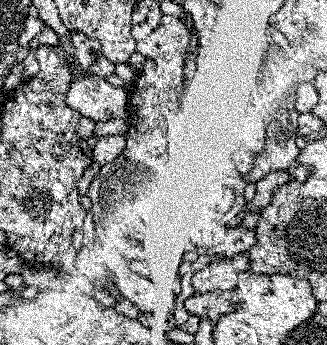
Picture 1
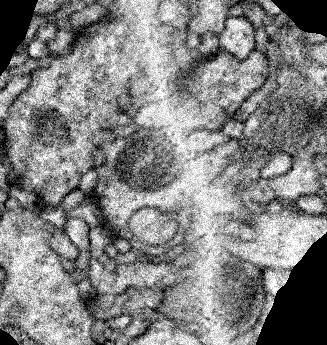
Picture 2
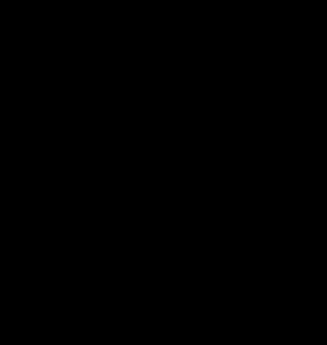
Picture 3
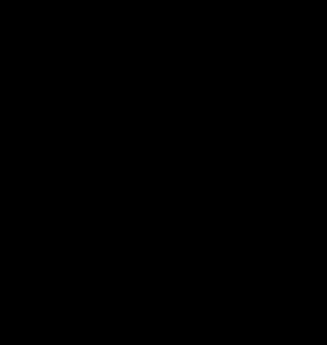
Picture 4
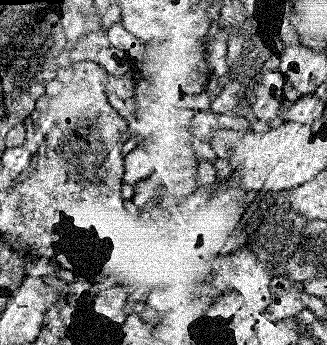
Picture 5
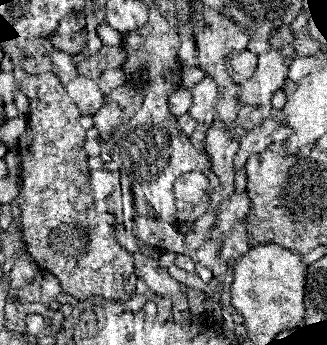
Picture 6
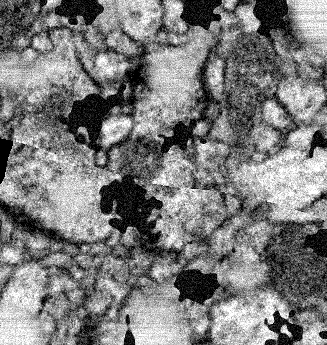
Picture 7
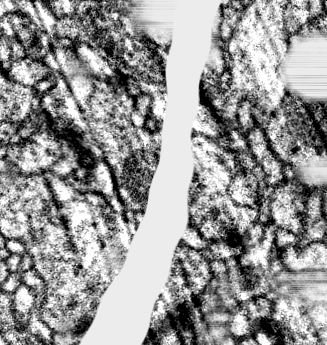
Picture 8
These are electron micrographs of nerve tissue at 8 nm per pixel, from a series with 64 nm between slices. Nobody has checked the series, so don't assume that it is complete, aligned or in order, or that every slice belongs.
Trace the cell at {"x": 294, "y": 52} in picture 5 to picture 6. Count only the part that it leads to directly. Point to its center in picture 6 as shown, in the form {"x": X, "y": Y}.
{"x": 269, "y": 77}

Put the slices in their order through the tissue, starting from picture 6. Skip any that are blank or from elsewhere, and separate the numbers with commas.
6, 2, 1, 8, 7, 5

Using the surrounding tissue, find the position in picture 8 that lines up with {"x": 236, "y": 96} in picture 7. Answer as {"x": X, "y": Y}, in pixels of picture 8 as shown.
{"x": 127, "y": 57}

